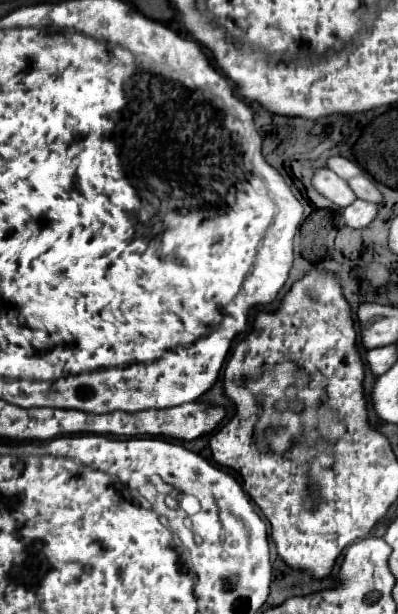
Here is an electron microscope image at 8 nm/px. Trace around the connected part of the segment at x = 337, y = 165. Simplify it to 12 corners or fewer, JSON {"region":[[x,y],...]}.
{"region":[[331,157],[327,167],[341,179],[363,173],[357,163],[345,157]]}

